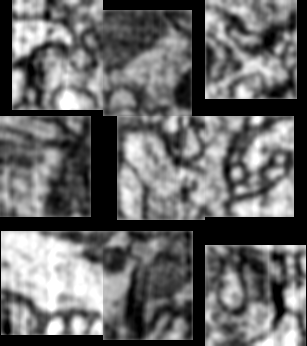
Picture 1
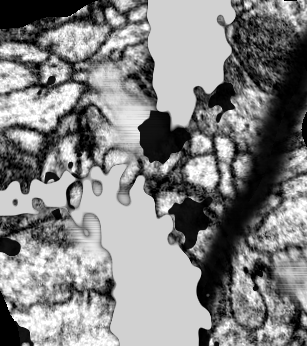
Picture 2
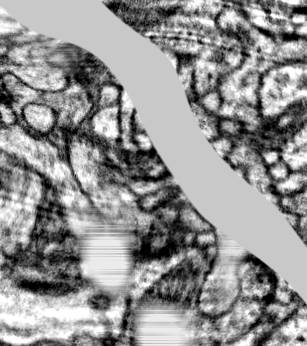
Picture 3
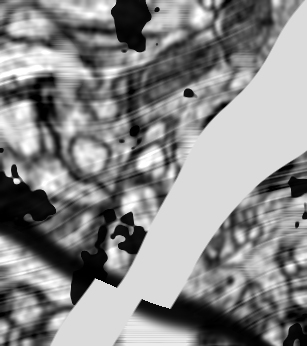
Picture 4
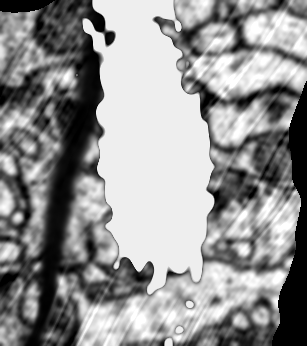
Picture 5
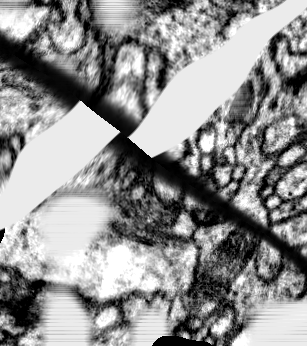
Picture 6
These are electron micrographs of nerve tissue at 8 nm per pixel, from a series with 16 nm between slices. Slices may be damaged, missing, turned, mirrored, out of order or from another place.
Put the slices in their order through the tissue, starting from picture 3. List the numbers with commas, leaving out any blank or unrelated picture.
3, 2, 6, 4, 1, 5

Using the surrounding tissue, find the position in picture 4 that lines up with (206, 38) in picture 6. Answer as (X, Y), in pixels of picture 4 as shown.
(213, 94)

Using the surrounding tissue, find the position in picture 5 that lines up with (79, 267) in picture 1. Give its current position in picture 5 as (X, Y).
(146, 301)

